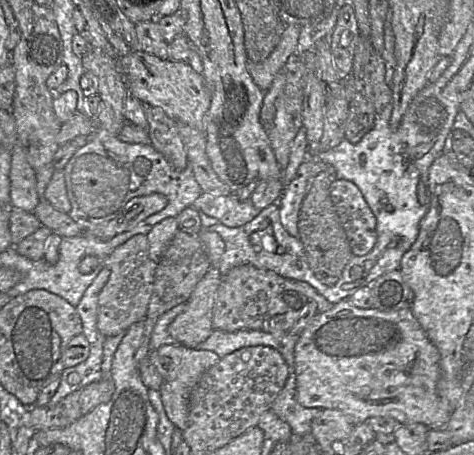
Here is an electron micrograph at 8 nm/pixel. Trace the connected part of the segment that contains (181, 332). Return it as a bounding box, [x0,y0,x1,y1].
[168,266,222,349]

